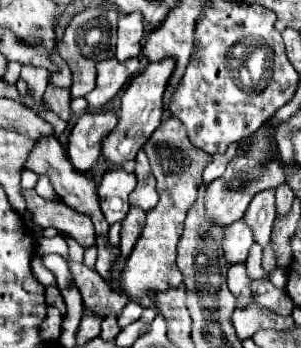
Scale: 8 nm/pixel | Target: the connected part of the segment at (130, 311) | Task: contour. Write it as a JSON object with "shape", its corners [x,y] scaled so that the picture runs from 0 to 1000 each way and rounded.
{"shape":[[[432,862],[432,868],[419,874],[419,885],[405,891],[405,902],[392,908],[392,937],[399,937],[399,943],[419,943],[425,931],[452,925],[452,920],[472,908],[472,891],[478,891],[478,885],[472,885],[458,868]]]}

